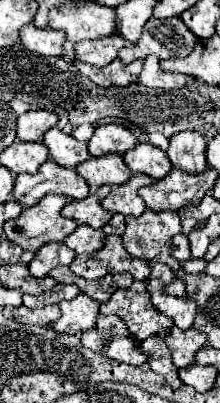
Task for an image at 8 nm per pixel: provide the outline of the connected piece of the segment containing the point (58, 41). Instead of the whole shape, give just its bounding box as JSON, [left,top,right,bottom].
[21,24,65,56]

